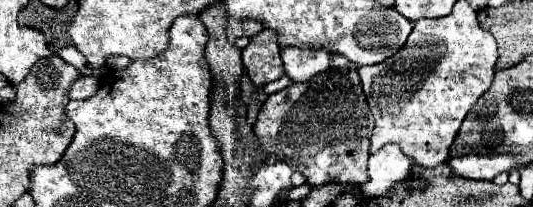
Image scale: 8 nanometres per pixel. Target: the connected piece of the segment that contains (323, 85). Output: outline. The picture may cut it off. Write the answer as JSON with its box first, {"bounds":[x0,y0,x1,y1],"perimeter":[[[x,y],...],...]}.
{"bounds":[253,67,373,187],"perimeter":[[[353,67],[327,71],[325,75],[315,75],[311,81],[293,83],[269,95],[253,131],[259,147],[283,163],[289,163],[293,171],[305,177],[305,185],[309,187],[323,187],[329,183],[363,185],[369,181],[367,157],[373,115],[365,101],[357,69]]]}

